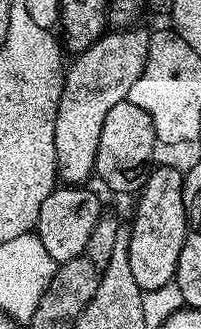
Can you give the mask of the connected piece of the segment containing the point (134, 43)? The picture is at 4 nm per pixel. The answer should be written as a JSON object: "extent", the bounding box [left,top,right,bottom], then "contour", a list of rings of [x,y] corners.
{"extent":[55,27,151,186],"contour":[[[143,27],[104,32],[102,37],[78,54],[68,67],[61,81],[59,106],[55,120],[55,159],[57,177],[63,185],[82,186],[83,181],[95,172],[97,143],[101,143],[101,127],[105,115],[127,100],[129,87],[137,83],[141,71],[145,71],[145,59],[149,55],[151,33]]]}

